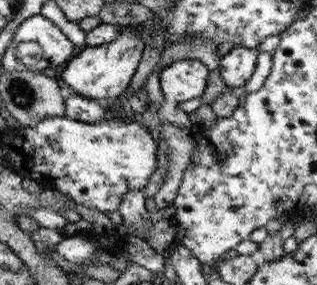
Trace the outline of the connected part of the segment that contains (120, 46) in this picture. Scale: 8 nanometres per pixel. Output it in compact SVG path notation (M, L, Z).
M138 25L122 27L118 40L98 47L86 47L80 54L62 66L62 80L78 95L104 102L106 98L120 97L130 85L142 59L145 44L140 38Z

